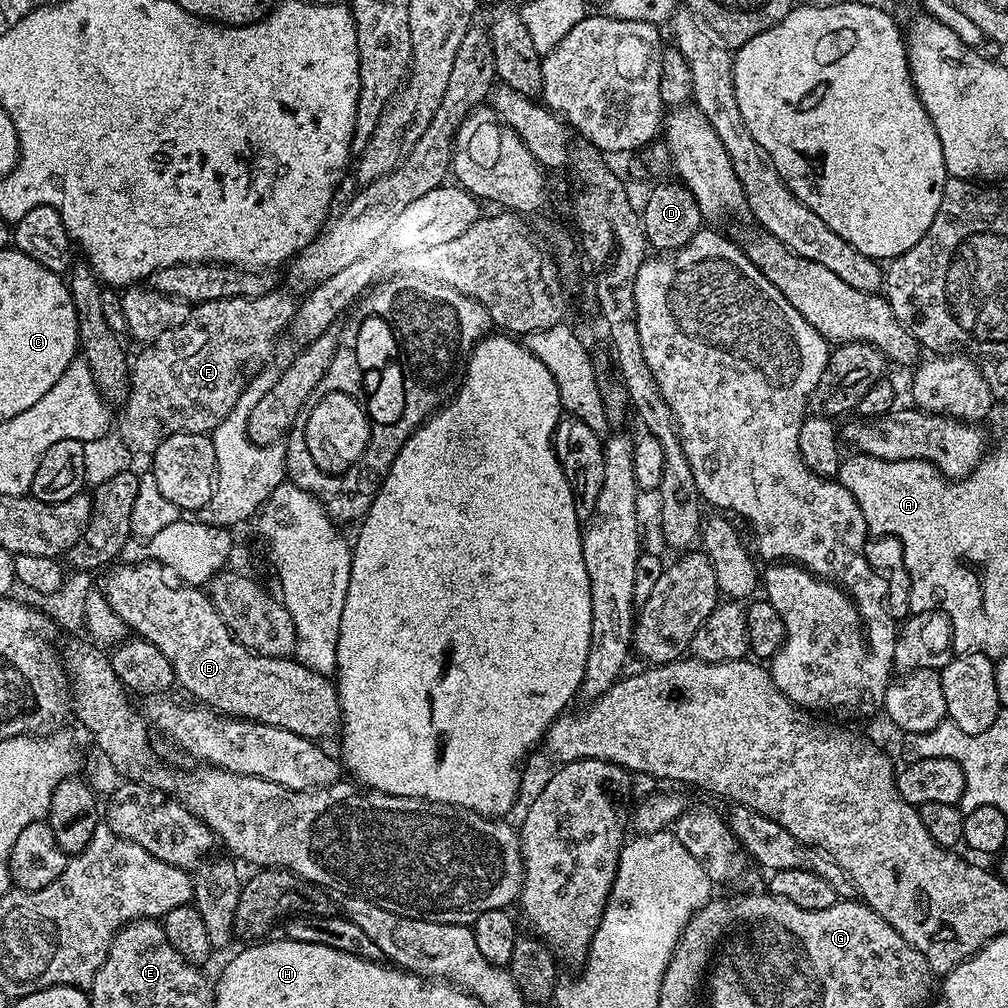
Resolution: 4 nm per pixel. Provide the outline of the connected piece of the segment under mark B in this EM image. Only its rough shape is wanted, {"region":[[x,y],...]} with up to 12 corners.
{"region":[[172,565],[113,567],[102,595],[228,718],[319,741],[331,679],[243,648]]}

